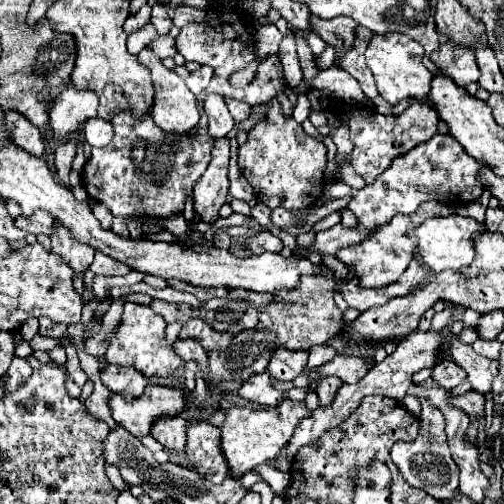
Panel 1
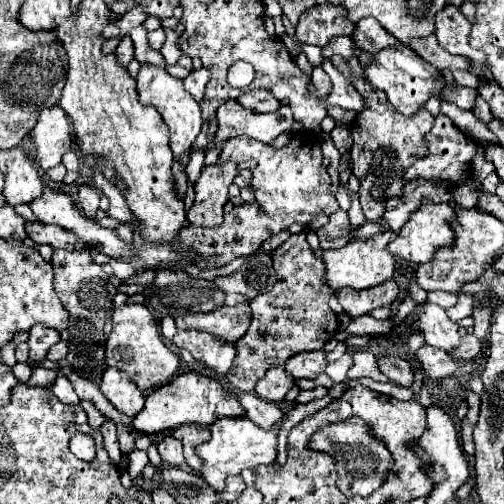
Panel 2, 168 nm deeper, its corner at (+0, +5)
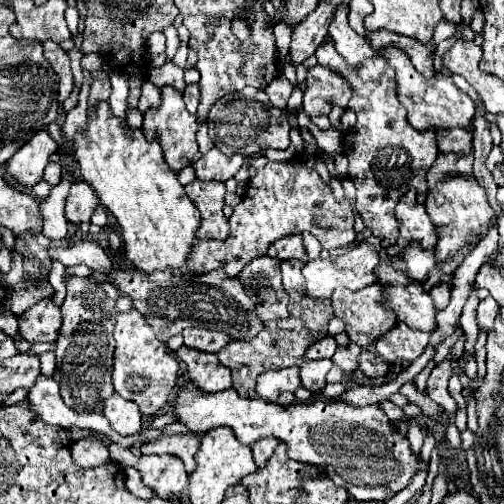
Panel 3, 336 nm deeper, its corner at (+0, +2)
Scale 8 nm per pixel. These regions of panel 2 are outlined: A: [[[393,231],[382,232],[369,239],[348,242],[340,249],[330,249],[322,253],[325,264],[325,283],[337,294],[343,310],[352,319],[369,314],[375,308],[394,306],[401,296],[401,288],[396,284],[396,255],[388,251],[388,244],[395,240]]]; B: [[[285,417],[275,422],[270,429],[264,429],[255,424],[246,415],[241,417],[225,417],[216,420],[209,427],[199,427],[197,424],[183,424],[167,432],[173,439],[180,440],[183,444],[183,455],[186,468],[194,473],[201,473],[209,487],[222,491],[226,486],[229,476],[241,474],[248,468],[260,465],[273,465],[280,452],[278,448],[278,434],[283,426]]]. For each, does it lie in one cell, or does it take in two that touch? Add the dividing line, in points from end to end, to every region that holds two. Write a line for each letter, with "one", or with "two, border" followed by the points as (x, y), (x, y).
A: two, border (394, 277), (370, 287), (356, 289), (347, 286), (342, 287), (336, 292)
B: two, border (209, 427), (209, 438), (195, 448), (196, 454), (203, 461), (200, 468), (201, 472)

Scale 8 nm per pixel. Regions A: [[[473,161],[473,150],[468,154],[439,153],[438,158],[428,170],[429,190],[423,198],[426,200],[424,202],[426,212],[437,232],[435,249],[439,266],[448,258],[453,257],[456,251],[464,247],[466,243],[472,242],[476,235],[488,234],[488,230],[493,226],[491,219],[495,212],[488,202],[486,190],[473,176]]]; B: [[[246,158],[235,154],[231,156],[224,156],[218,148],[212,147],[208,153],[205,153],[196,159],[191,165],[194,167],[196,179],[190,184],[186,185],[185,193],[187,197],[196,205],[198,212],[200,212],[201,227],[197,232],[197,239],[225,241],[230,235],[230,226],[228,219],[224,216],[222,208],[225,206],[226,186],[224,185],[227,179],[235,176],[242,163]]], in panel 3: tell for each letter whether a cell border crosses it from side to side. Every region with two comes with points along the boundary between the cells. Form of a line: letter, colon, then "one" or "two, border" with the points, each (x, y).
A: two, border (473, 176), (464, 174), (445, 176), (429, 188)
B: two, border (196, 179), (210, 180), (223, 182)

